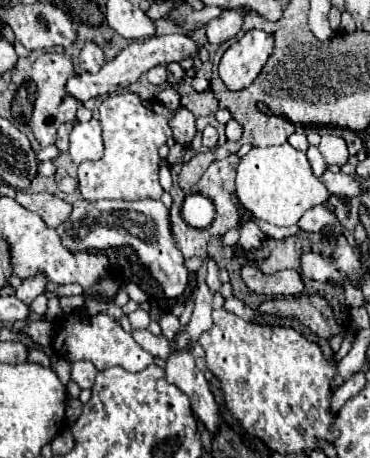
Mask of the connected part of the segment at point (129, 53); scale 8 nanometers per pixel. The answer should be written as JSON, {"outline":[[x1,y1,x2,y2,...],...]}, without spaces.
{"outline":[[155,35,155,37,149,37,149,39,141,39,141,41,135,41,129,47,125,47,113,61,107,61,97,73,73,75,67,81,65,91,81,103,87,101,87,99,93,99,97,95,113,95,113,93,127,89,131,83,135,83,151,67,167,65,171,61,183,61,187,57,195,57,197,51,199,51,197,43,187,35]]}

